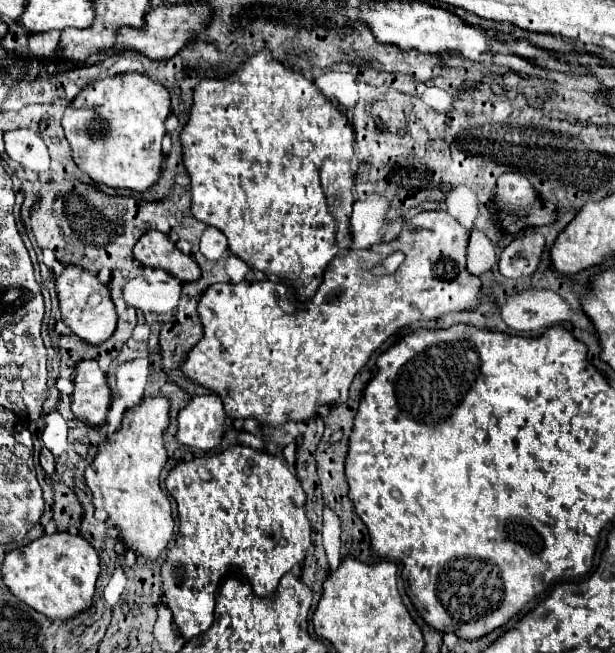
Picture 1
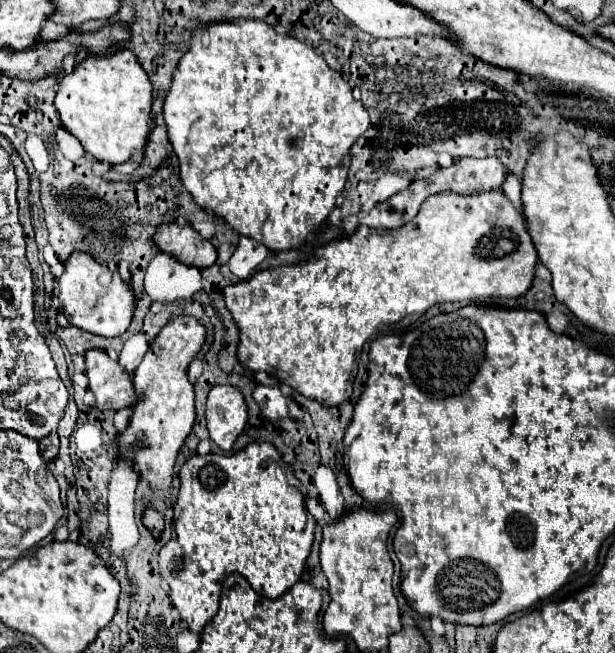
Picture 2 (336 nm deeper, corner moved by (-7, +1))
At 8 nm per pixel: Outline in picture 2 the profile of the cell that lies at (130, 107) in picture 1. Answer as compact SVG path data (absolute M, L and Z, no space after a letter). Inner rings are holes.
M127 48L117 50L113 54L105 56L87 56L73 74L65 74L65 78L59 82L59 90L55 96L55 106L59 112L59 118L63 122L63 128L71 132L85 152L95 156L99 162L107 162L111 166L125 164L131 160L135 150L141 150L147 144L149 138L149 124L153 120L151 114L151 100L153 98L153 86L149 82L147 72L135 58L135 54Z

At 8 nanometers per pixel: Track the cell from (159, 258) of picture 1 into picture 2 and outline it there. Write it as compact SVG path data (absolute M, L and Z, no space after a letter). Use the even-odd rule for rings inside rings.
M161 224L153 236L155 246L179 258L179 262L195 268L207 268L213 266L217 260L215 246L199 236L191 226L177 226L177 224Z

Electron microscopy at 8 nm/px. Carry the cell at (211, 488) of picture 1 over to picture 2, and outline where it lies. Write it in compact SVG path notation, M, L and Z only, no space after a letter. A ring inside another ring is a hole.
M251 442L247 444L243 450L239 450L237 454L207 454L207 456L193 456L189 458L181 470L179 470L179 480L181 480L181 486L179 486L179 498L177 498L177 504L175 504L175 546L171 546L171 550L167 552L165 560L159 560L159 568L161 568L161 576L163 580L169 584L169 596L171 596L171 602L173 606L179 610L181 618L189 624L189 630L199 634L205 624L217 614L219 610L219 594L221 594L221 582L233 574L233 572L239 572L243 574L253 590L257 594L263 594L265 598L279 598L281 594L285 594L303 574L305 570L305 560L311 552L311 546L313 546L313 530L315 530L315 518L311 514L307 514L307 508L305 508L305 486L301 484L301 480L293 474L293 468L289 464L283 462L281 454L277 452L277 448L269 442Z

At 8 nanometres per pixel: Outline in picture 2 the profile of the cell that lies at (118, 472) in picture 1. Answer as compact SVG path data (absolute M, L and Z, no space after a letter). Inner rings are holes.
M173 318L149 346L143 362L135 370L133 384L139 394L133 416L123 434L111 442L117 458L131 460L139 478L153 490L167 490L173 478L173 464L179 448L195 422L193 384L187 380L187 366L205 342L205 328L195 318Z

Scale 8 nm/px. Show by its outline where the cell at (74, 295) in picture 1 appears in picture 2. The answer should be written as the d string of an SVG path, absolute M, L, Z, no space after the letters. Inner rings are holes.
M75 252L65 262L65 272L61 274L59 284L61 284L59 306L71 326L107 338L121 336L129 328L135 310L135 296L131 286L121 280L117 270L111 270L109 266L95 262L85 252Z

